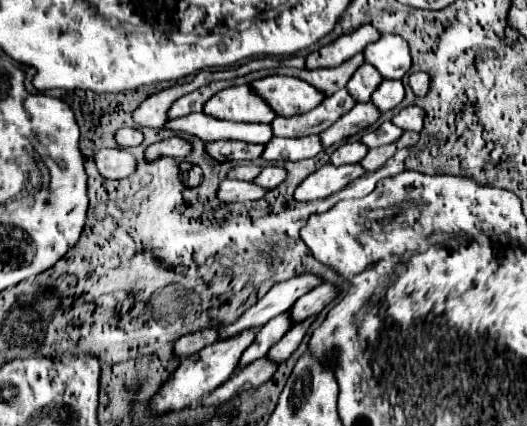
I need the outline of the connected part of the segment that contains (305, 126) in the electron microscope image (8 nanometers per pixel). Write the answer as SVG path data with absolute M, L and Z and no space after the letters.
M344 88L344 90L334 92L332 96L328 96L320 106L316 106L314 110L310 110L306 114L298 114L298 116L284 118L284 122L278 116L272 122L274 136L282 136L282 128L292 138L306 136L306 134L320 134L330 124L334 124L340 116L344 116L348 110L352 110L354 104L356 104L356 100L352 100L352 96L348 94L348 90Z

